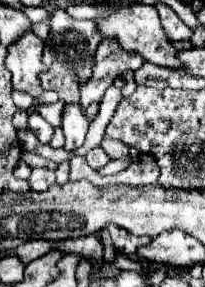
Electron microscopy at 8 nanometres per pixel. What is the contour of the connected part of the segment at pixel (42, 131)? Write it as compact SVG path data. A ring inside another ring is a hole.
M33 111L33 113L29 115L29 129L37 135L37 139L39 139L41 143L49 145L51 137L53 137L53 127L51 127L37 111Z

